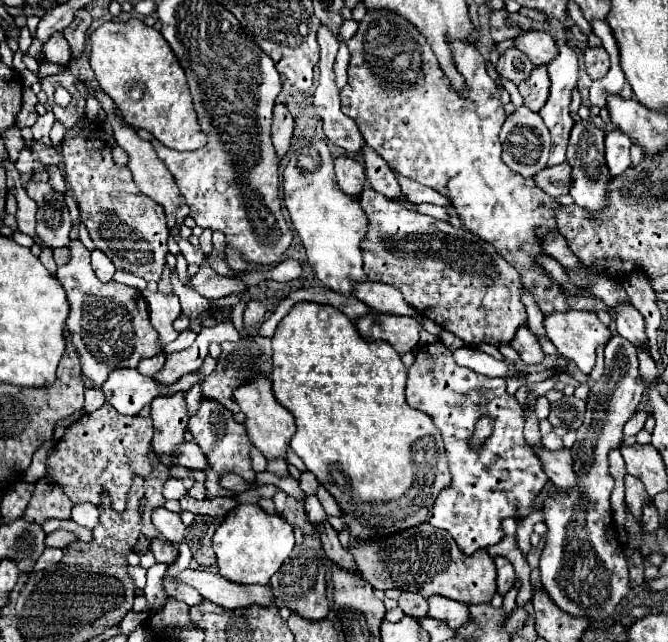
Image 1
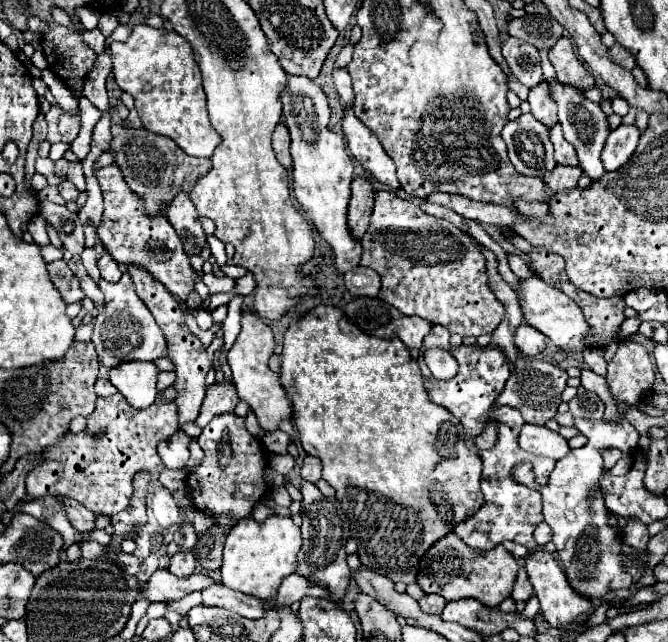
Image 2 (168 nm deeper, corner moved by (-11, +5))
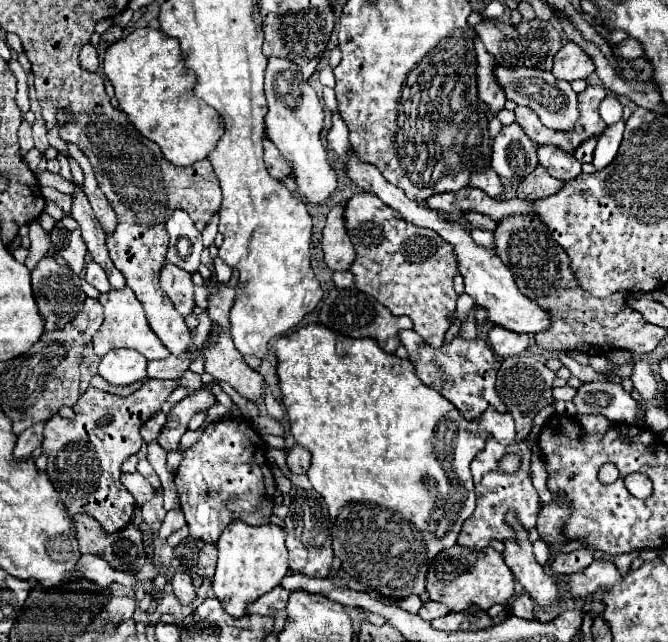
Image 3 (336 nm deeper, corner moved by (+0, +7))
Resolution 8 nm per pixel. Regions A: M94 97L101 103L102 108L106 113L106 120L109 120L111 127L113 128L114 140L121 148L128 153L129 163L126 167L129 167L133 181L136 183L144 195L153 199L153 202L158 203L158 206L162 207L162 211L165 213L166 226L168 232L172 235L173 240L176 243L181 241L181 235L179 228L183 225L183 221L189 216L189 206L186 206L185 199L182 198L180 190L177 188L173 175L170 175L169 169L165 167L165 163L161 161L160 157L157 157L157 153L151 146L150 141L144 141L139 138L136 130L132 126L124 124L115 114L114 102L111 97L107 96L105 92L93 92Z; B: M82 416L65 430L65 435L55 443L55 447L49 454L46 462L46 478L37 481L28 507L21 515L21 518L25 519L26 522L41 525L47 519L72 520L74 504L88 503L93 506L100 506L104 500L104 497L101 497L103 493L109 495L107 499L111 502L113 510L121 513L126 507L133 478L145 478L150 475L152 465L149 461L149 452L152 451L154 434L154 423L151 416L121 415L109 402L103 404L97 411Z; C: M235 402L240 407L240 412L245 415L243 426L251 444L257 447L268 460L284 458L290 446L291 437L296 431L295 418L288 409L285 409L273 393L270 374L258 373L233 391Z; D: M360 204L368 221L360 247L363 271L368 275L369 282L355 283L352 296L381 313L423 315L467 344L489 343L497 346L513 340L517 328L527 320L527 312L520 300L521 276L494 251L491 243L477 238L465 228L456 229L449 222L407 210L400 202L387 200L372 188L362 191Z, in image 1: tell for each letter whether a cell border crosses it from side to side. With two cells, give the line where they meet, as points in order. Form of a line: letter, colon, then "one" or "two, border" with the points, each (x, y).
A: one
B: two, border (46, 478), (55, 485), (59, 485), (73, 504)
C: one
D: two, border (369, 281), (386, 282), (393, 286), (418, 313)

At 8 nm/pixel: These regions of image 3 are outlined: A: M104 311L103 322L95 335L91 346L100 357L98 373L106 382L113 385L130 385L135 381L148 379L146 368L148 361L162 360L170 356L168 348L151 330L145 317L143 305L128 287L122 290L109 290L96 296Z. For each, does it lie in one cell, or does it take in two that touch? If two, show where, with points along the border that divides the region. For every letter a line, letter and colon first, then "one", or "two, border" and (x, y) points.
A: two, border (100, 357), (109, 350), (131, 348), (138, 351), (148, 360)

